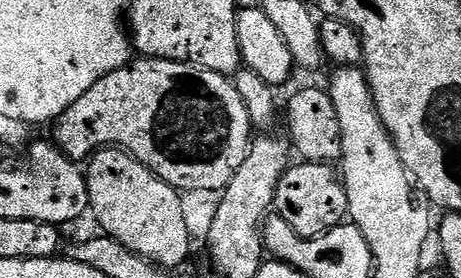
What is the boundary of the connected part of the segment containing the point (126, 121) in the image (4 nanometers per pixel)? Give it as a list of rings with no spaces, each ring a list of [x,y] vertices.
[[[146,57],[136,58],[119,71],[114,71],[105,77],[101,77],[101,81],[97,81],[97,85],[93,85],[93,89],[89,89],[89,93],[84,93],[82,97],[77,97],[77,101],[73,101],[73,105],[69,105],[69,109],[65,109],[65,113],[61,113],[61,117],[54,120],[54,127],[55,136],[53,136],[53,142],[70,159],[87,161],[94,156],[96,151],[104,149],[125,151],[137,161],[141,161],[141,165],[145,165],[154,175],[161,177],[161,181],[165,181],[180,193],[186,193],[186,191],[222,192],[223,188],[229,185],[229,181],[233,181],[237,169],[241,169],[245,157],[251,152],[253,142],[253,128],[249,117],[249,109],[245,109],[245,101],[241,101],[241,93],[237,93],[234,82],[228,76],[216,71],[205,71],[201,67],[194,67],[191,63],[178,63],[168,59],[149,59]]]

